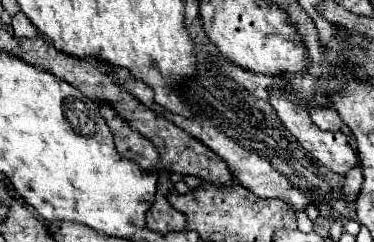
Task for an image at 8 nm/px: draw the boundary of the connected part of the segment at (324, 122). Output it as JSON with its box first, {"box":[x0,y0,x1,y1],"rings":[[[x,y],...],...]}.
{"box":[310,106,350,136],"rings":[[[330,106],[330,108],[310,108],[310,118],[314,124],[318,124],[322,130],[330,130],[330,132],[344,132],[350,136],[350,128],[342,122],[342,118],[338,116],[338,112]]]}

